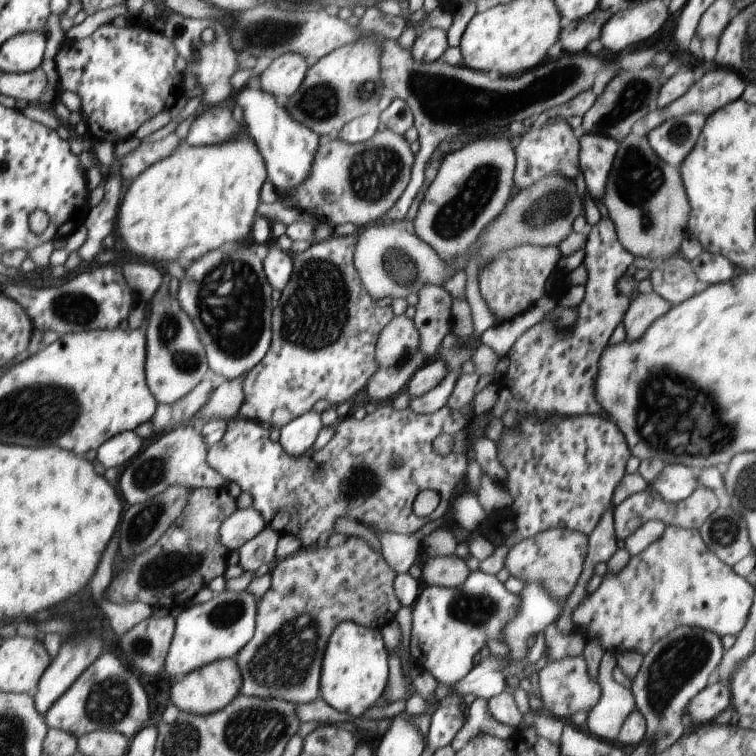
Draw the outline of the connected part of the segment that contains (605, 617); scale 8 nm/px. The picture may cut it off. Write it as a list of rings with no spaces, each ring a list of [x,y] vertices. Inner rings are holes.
[[[665,526],[663,534],[659,540],[655,540],[653,544],[649,544],[647,548],[639,552],[636,556],[630,556],[625,568],[619,570],[617,574],[607,574],[605,573],[602,576],[601,584],[599,588],[596,588],[593,592],[590,592],[579,604],[577,608],[571,612],[571,622],[575,624],[576,632],[579,632],[587,640],[589,638],[595,638],[599,642],[599,648],[605,651],[606,659],[610,660],[612,655],[616,652],[622,652],[625,650],[631,650],[633,652],[639,652],[639,654],[649,653],[649,650],[652,650],[653,644],[661,638],[665,638],[671,633],[674,629],[677,629],[677,626],[695,626],[695,628],[703,628],[705,630],[711,631],[717,636],[725,636],[725,634],[735,636],[737,632],[740,632],[741,628],[744,628],[743,624],[745,618],[748,618],[747,612],[751,612],[751,598],[753,596],[753,588],[743,580],[743,577],[737,576],[729,565],[723,564],[716,556],[713,554],[701,540],[698,530],[687,530],[684,528],[679,528],[676,526]]]

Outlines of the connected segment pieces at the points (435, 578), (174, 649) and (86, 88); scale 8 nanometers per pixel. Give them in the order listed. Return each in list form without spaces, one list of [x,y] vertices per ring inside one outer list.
[[[456,555],[429,557],[421,568],[420,581],[429,586],[459,587],[469,569]]]
[[[224,590],[218,595],[214,595],[211,600],[203,604],[192,604],[185,608],[182,613],[176,617],[175,636],[165,663],[163,673],[169,677],[169,682],[176,682],[192,673],[193,670],[200,669],[209,663],[236,657],[239,649],[251,638],[254,631],[254,618],[256,613],[257,598],[249,594],[247,590],[233,592],[233,590]]]
[[[113,21],[103,24],[103,26],[97,28],[95,32],[86,38],[80,40],[63,40],[61,50],[59,50],[57,58],[55,58],[55,62],[57,62],[59,78],[61,78],[61,84],[63,84],[63,89],[61,89],[61,91],[70,91],[71,93],[77,92],[77,94],[81,96],[81,100],[83,100],[83,112],[81,115],[87,123],[88,135],[90,135],[95,141],[105,140],[105,142],[112,142],[116,145],[120,142],[125,142],[125,140],[129,140],[129,138],[134,136],[135,132],[137,132],[137,130],[139,130],[139,128],[141,128],[147,120],[151,120],[151,118],[157,116],[157,114],[163,112],[163,110],[173,108],[177,100],[183,96],[185,97],[183,72],[179,72],[179,70],[175,68],[175,60],[177,60],[177,57],[180,57],[180,54],[178,52],[178,48],[176,47],[176,43],[174,43],[172,39],[168,39],[164,33],[154,32],[152,29],[149,29],[146,24],[128,23],[124,27],[120,27],[115,23],[115,21]]]

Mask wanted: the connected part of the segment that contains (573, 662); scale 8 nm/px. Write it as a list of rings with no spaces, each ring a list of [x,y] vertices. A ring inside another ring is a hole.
[[[581,654],[547,663],[535,673],[531,684],[541,706],[557,718],[570,718],[575,712],[588,713],[600,701],[600,683],[588,676],[587,666]]]

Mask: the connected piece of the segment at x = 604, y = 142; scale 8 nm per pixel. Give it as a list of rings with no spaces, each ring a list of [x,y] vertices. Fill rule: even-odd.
[[[583,134],[580,138],[579,168],[593,202],[602,202],[607,174],[617,150],[617,141],[603,134]]]

